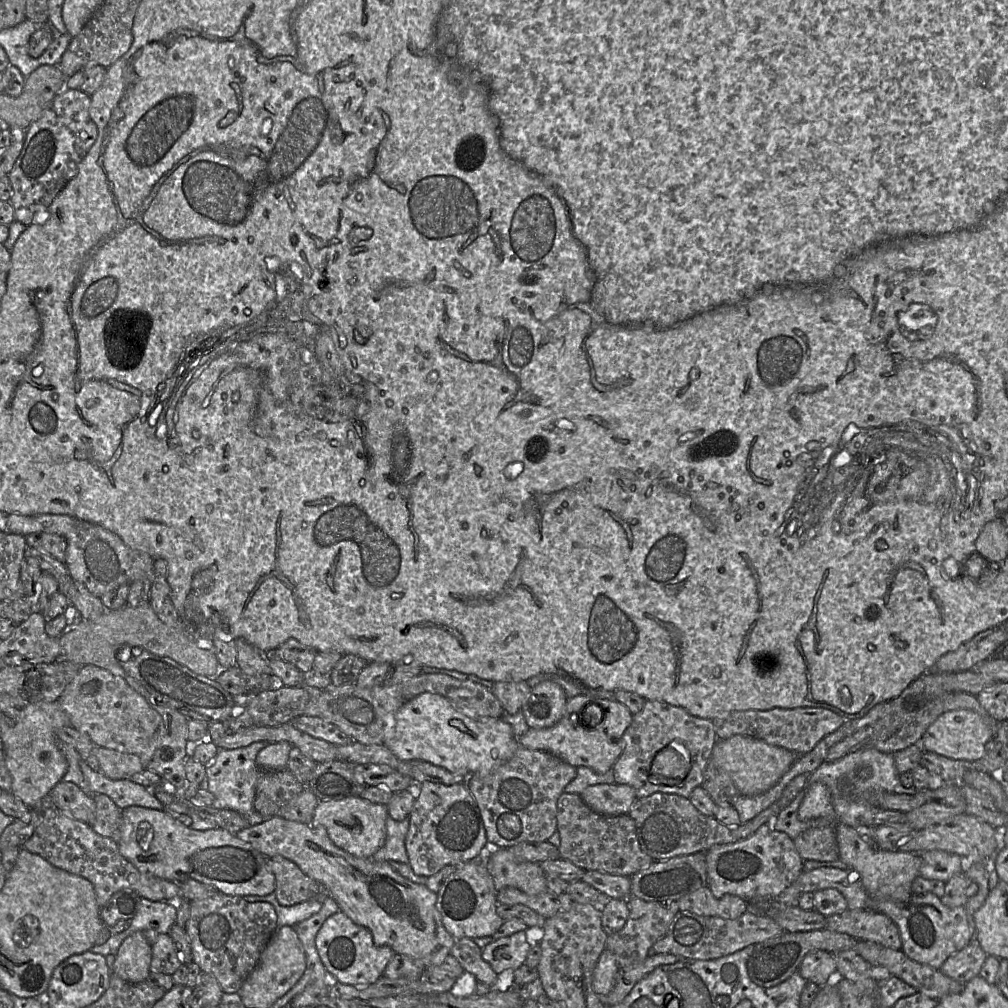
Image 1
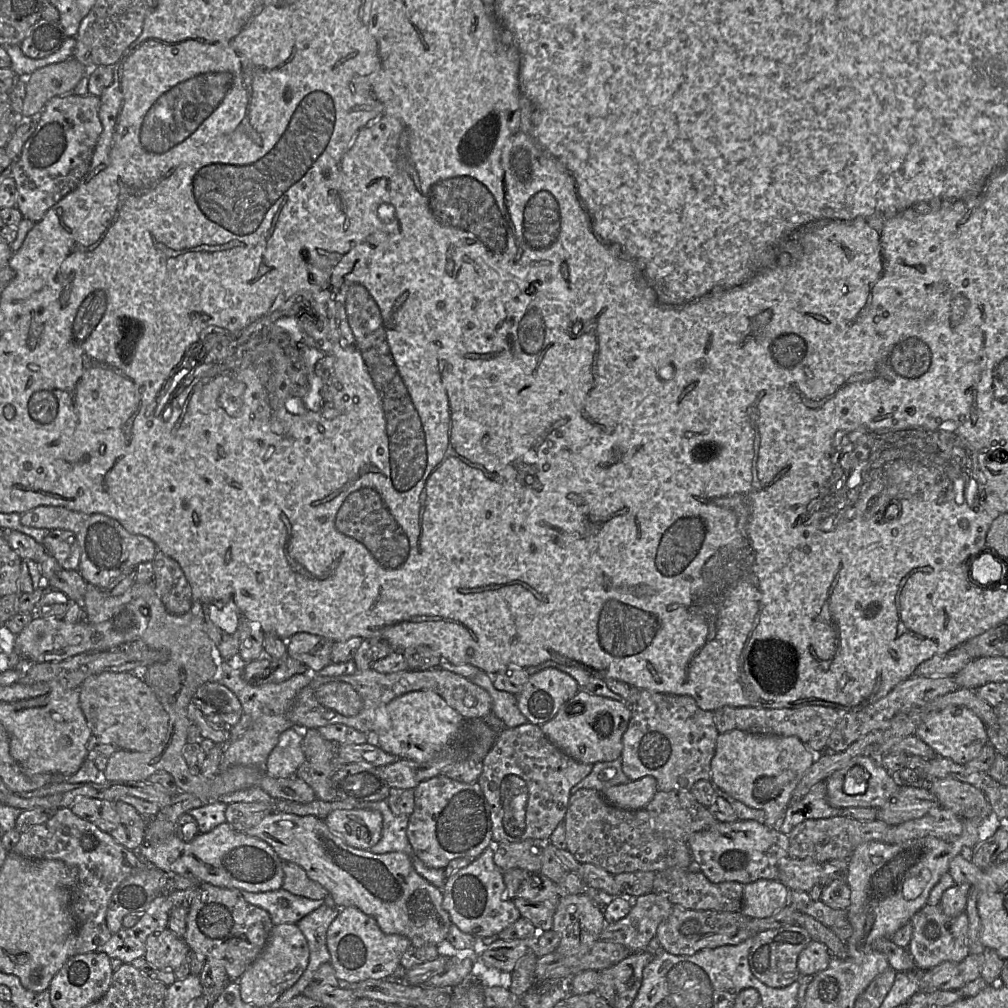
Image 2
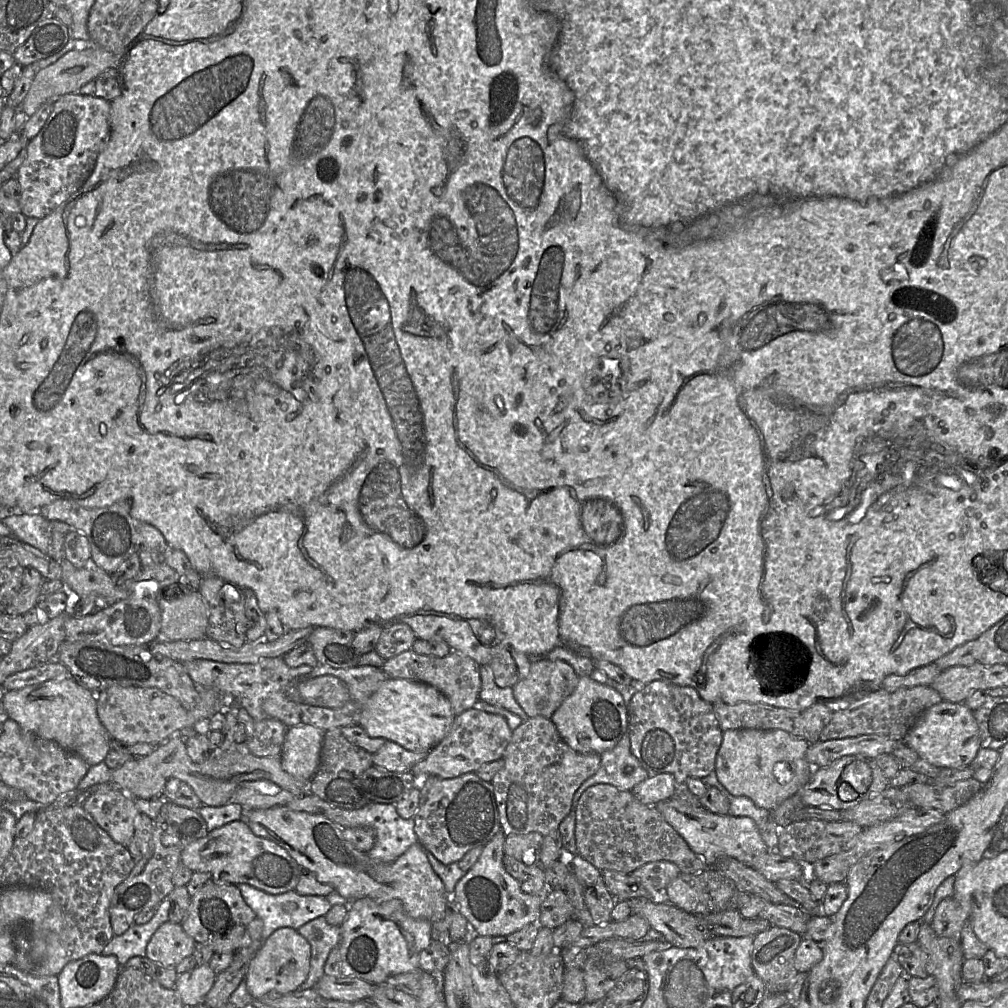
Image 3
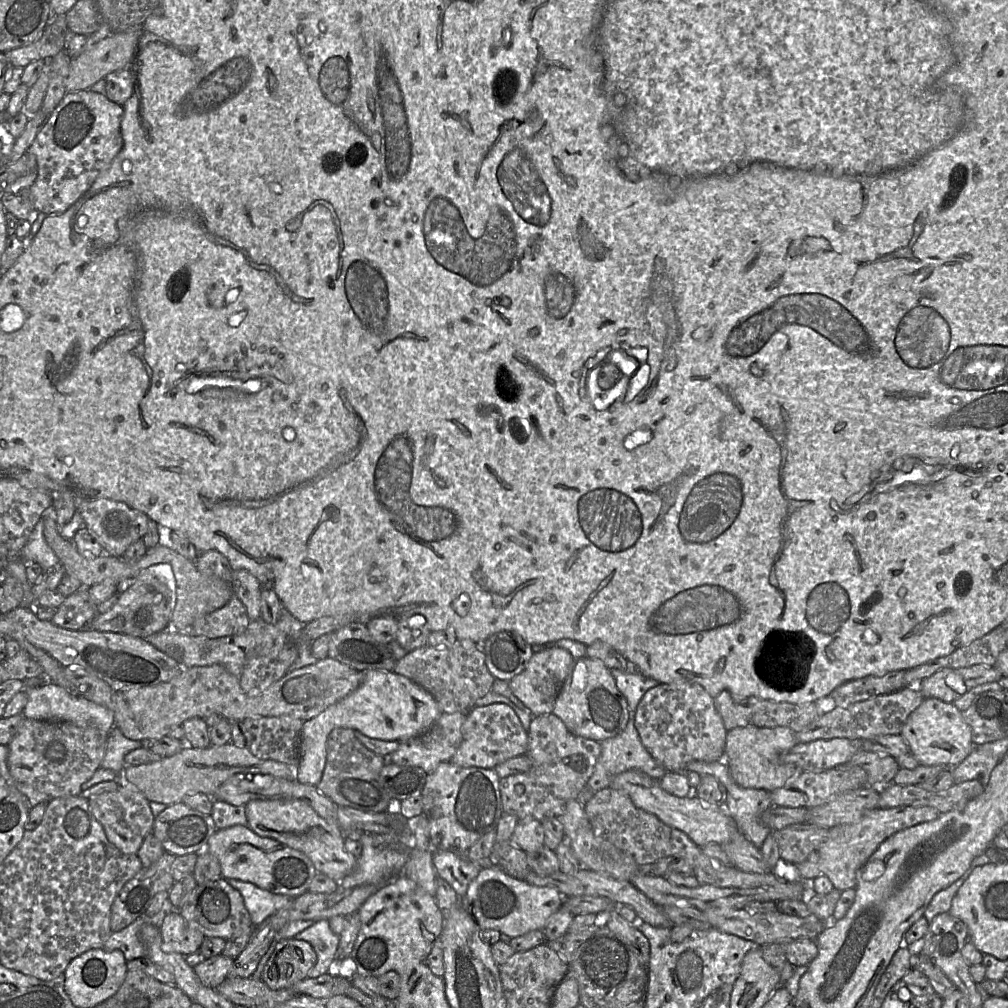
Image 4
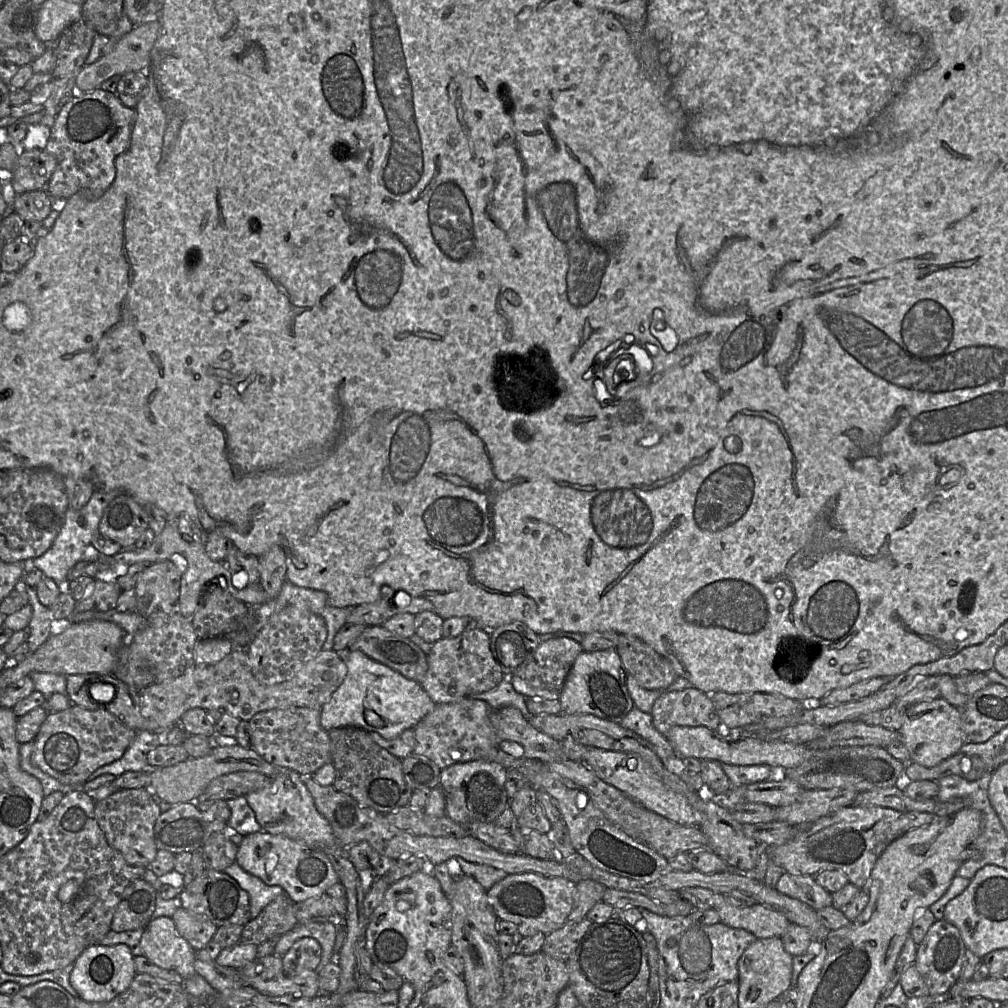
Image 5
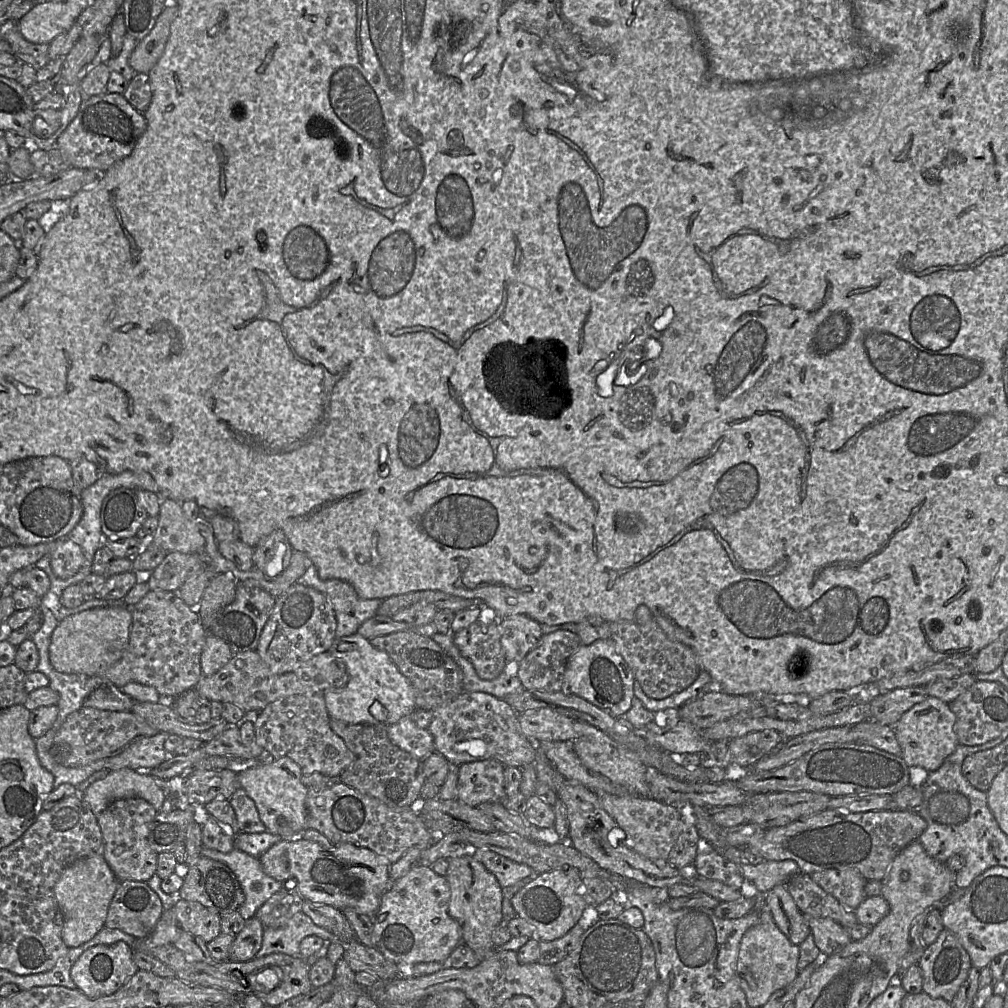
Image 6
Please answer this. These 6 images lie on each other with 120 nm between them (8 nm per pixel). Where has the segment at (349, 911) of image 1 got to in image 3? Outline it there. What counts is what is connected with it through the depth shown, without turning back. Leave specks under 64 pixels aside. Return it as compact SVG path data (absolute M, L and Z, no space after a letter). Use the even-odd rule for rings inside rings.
M275 806L248 811L243 808L241 820L245 821L256 836L281 846L305 872L314 875L318 882L330 885L342 897L350 901L361 898L376 901L398 899L409 916L432 924L432 940L445 939L448 935L446 914L450 896L433 871L426 857L426 850L418 842L394 862L384 863L355 849L343 838L342 828L323 815Z

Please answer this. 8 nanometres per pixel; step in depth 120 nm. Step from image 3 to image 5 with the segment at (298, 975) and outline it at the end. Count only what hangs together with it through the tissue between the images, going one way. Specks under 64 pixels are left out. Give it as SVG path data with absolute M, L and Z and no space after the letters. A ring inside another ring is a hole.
M312 937L298 939L282 956L283 971L288 977L305 970L315 970L321 960L322 946Z

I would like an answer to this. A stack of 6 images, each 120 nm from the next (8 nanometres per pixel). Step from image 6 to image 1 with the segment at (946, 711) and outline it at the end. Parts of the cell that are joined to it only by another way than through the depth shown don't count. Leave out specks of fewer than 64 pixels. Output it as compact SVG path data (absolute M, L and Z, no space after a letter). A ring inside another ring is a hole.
M956 709L947 711L925 731L920 745L923 750L934 752L947 758L956 760L980 760L986 752L986 743L992 738L995 724L998 723L990 717L985 718L980 713L970 709Z

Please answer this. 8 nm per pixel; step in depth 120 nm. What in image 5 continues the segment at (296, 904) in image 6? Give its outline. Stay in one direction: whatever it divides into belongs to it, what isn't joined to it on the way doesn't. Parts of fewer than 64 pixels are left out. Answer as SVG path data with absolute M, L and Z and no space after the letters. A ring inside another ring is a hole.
M286 893L278 896L243 927L239 942L258 946L291 931L298 924L295 904Z

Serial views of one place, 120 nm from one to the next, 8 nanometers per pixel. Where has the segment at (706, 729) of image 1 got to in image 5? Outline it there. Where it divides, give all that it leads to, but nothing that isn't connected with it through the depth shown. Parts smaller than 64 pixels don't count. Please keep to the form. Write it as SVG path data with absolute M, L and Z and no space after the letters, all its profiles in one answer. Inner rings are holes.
M695 687L661 695L650 714L655 728L665 736L673 726L705 726L716 731L723 729L711 696Z

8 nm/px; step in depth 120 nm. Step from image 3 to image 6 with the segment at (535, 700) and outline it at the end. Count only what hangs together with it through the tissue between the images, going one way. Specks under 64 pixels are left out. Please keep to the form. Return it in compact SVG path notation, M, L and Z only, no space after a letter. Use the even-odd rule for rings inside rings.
M567 630L543 634L538 646L519 662L516 676L523 688L560 691L567 661L579 645L579 636Z

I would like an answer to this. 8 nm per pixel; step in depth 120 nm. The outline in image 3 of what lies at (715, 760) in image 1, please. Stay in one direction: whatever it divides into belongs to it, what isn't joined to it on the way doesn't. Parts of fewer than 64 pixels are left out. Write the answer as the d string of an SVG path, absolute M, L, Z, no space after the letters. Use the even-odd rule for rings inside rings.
M731 729L723 732L723 741L720 750L716 757L715 772L720 783L734 796L746 796L750 798L758 807L771 811L771 817L762 832L762 837L765 844L768 846L770 851L775 851L778 840L780 828L774 818L772 817L772 811L778 807L786 799L794 796L798 793L810 780L811 775L814 771L814 767L807 761L806 752L810 746L810 743L803 737L793 735L785 730L774 729L774 730L759 730L759 729Z

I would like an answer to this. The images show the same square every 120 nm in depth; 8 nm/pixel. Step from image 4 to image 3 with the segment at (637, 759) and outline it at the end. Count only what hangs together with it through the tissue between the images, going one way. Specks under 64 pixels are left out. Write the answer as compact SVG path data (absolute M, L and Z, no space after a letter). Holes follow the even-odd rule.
M627 732L611 750L603 752L598 771L585 780L573 796L572 808L575 809L582 793L596 784L608 784L619 791L630 791L640 782L649 778L648 772L642 767L630 750L630 737ZM609 764L616 766L613 774L606 772Z

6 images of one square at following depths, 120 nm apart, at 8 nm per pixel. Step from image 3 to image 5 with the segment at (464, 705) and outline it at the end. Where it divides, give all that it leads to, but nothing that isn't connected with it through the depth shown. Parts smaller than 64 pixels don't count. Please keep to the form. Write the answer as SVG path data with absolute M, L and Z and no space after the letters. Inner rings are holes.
M469 625L454 638L440 638L427 652L428 668L421 686L435 704L459 701L471 695L489 691L504 678L490 647L490 631Z

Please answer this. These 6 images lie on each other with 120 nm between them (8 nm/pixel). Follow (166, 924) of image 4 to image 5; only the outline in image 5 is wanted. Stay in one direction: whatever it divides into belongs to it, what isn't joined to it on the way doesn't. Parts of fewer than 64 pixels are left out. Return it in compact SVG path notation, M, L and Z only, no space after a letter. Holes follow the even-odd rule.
M179 906L171 917L175 928L195 950L204 948L213 938L217 926Z

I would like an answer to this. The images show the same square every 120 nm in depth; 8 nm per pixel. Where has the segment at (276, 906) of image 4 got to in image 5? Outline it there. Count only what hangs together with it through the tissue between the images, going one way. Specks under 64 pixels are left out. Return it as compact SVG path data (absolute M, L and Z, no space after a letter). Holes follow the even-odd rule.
M237 862L227 866L224 872L234 878L248 893L251 919L256 918L271 901L285 894L282 887L265 884L260 878L242 869Z

